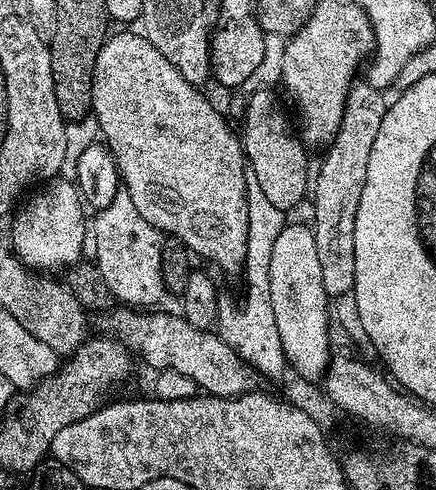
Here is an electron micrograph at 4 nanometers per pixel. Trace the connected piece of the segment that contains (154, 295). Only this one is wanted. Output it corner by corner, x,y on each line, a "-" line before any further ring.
118,189
113,200
106,207
100,208
91,219
91,234
95,237
95,265
107,281
114,300
121,305
136,305
149,309
167,295
163,277
159,269
159,253
163,233
151,221
143,221
135,201
124,189

